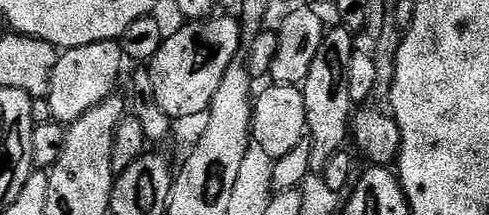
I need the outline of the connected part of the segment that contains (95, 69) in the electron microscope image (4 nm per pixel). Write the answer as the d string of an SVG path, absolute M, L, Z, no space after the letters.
M117 41L84 44L80 48L62 50L56 60L56 68L52 72L48 99L53 121L69 124L80 120L84 112L96 108L115 93L118 77L122 74L124 55Z

